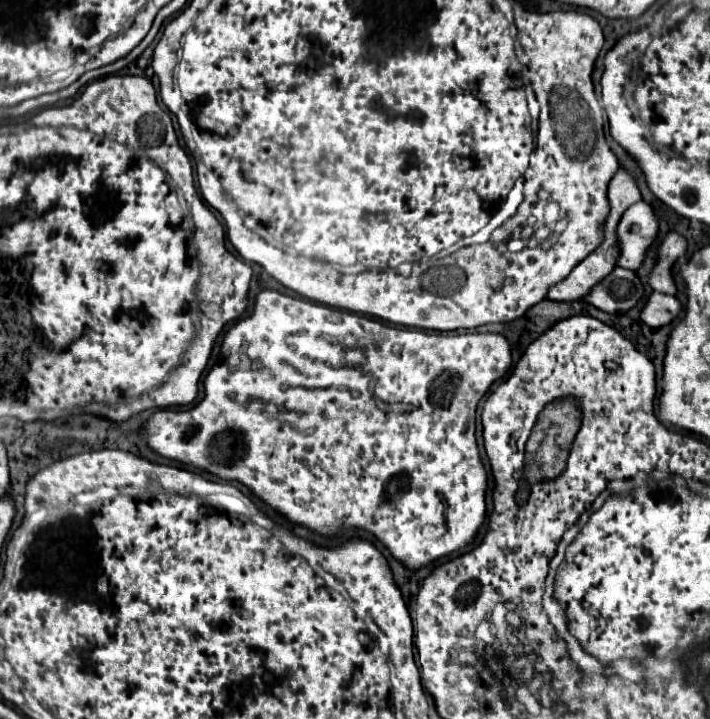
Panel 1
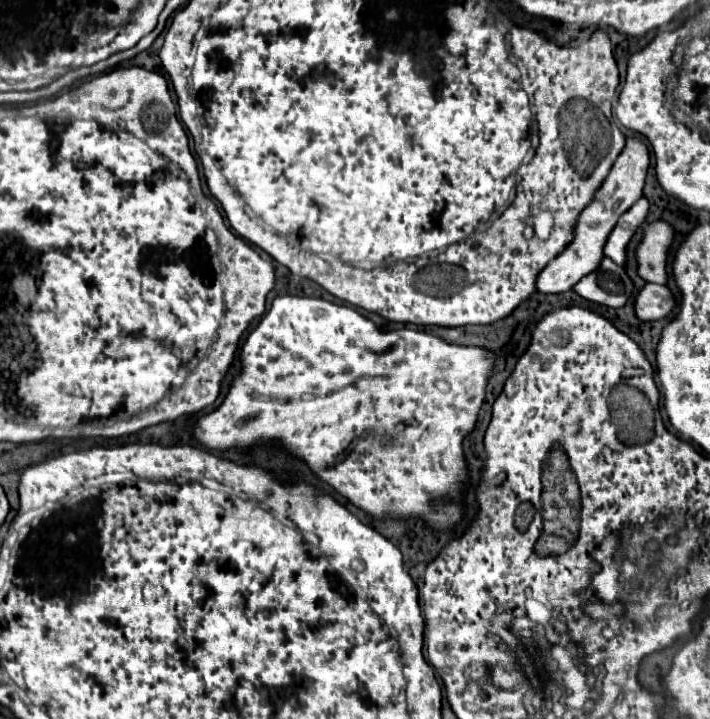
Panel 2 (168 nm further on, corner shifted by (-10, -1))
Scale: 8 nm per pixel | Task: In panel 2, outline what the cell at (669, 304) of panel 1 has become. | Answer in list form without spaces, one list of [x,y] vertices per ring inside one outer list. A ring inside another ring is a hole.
[[[644,284],[634,302],[634,312],[640,320],[660,320],[674,308],[674,296],[668,286]]]

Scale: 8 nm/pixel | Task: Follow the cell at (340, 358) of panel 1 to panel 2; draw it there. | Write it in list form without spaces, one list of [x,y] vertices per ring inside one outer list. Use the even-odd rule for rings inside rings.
[[[278,296],[274,298],[270,310],[264,314],[260,324],[254,328],[254,332],[248,334],[242,352],[240,352],[242,372],[232,380],[232,386],[218,410],[212,414],[200,418],[200,422],[194,426],[194,436],[208,446],[210,450],[230,450],[230,448],[242,448],[246,450],[254,442],[262,440],[278,440],[288,452],[302,458],[314,474],[318,474],[326,484],[334,486],[342,496],[346,496],[352,504],[358,508],[370,512],[376,518],[382,518],[384,514],[392,516],[422,516],[432,528],[444,530],[452,524],[458,524],[464,516],[464,506],[456,500],[442,502],[442,496],[458,496],[468,472],[466,472],[466,458],[462,450],[462,440],[468,432],[474,430],[478,410],[484,402],[484,386],[492,374],[494,366],[494,354],[486,352],[482,348],[472,346],[454,346],[444,342],[438,336],[418,332],[418,330],[380,330],[376,324],[362,314],[358,314],[354,308],[340,306],[334,302],[326,302],[322,298],[308,298],[308,296]]]

